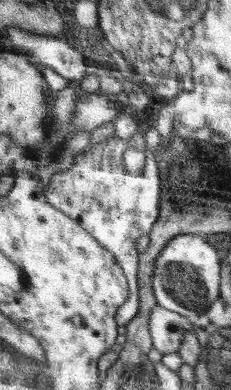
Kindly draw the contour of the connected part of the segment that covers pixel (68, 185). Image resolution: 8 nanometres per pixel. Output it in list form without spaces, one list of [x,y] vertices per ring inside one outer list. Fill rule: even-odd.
[[[136,132],[128,139],[112,135],[103,142],[90,144],[90,147],[80,155],[80,165],[60,171],[59,174],[50,178],[48,185],[45,185],[48,203],[86,228],[100,244],[112,252],[112,256],[122,265],[130,297],[119,307],[116,314],[116,323],[121,326],[139,314],[139,281],[136,281],[139,258],[134,241],[140,235],[151,233],[152,226],[158,219],[160,205],[160,181],[158,181],[156,157],[146,149],[144,152],[146,177],[130,177],[130,173],[124,169],[124,163],[122,163],[122,155],[126,149],[130,149],[130,143],[133,148],[139,150],[144,145],[142,133]]]

